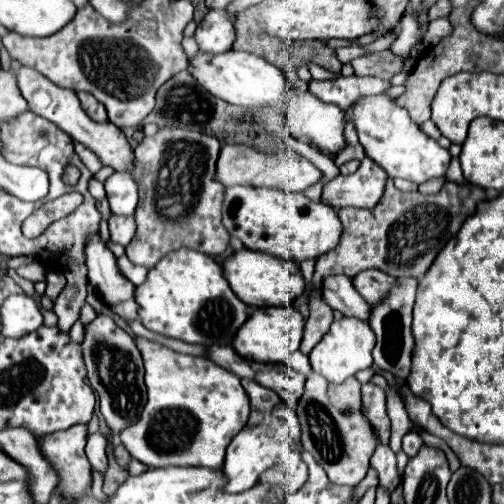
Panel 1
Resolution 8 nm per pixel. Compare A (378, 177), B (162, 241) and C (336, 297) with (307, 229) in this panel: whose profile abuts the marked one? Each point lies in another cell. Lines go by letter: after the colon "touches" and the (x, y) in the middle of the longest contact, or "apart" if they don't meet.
A: touches (329, 205)
B: touches (221, 214)
C: apart

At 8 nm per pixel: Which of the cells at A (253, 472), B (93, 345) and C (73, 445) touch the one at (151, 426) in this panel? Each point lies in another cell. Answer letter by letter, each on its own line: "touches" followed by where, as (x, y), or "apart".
A: touches (228, 445)
B: touches (144, 384)
C: apart

